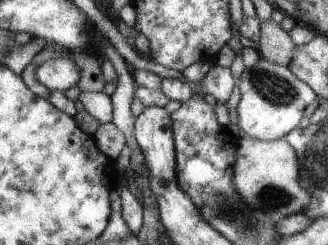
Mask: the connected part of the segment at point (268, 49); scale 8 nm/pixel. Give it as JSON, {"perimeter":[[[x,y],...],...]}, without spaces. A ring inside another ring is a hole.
{"perimeter":[[[275,20],[264,22],[260,48],[263,57],[271,62],[277,62],[281,66],[291,68],[297,48],[299,46],[295,44],[293,36],[279,22],[275,22]]]}

